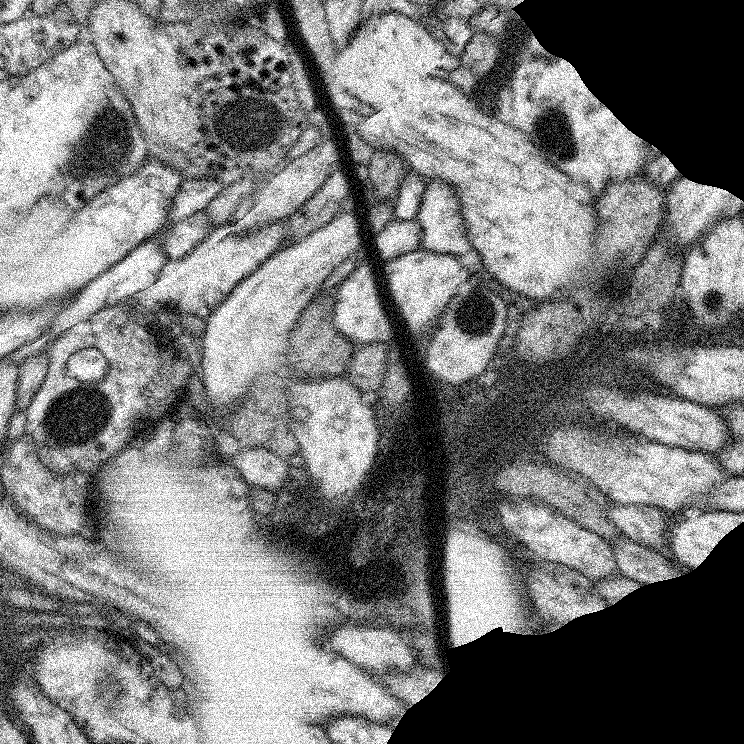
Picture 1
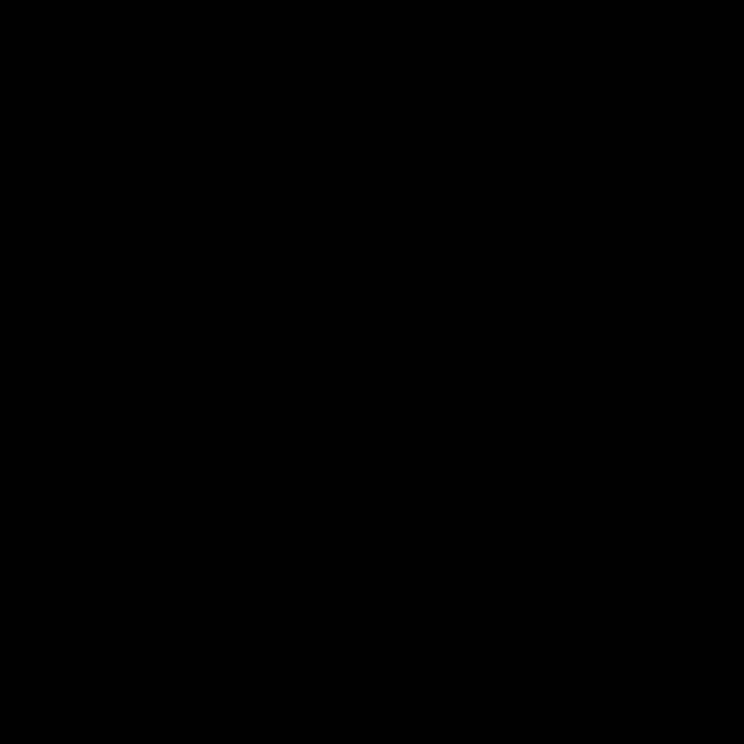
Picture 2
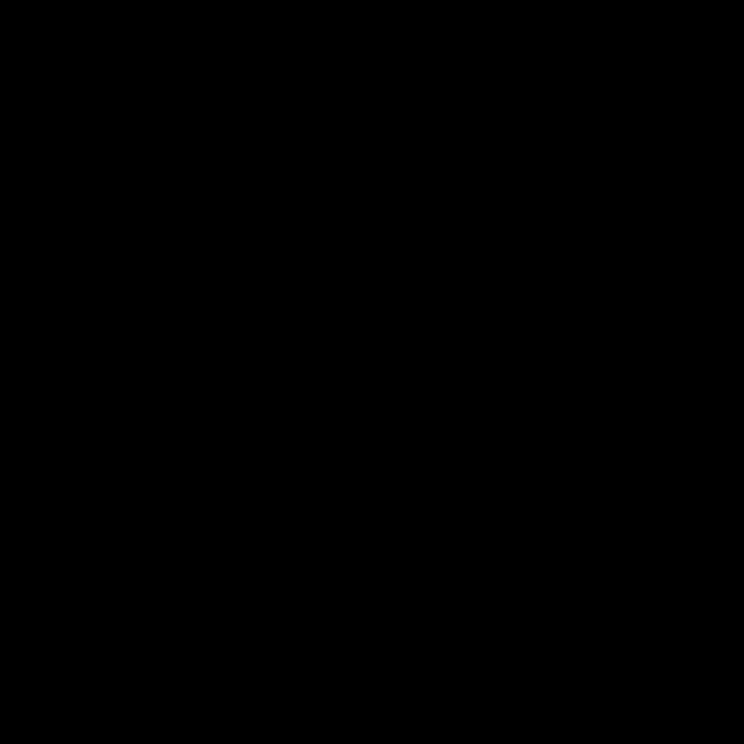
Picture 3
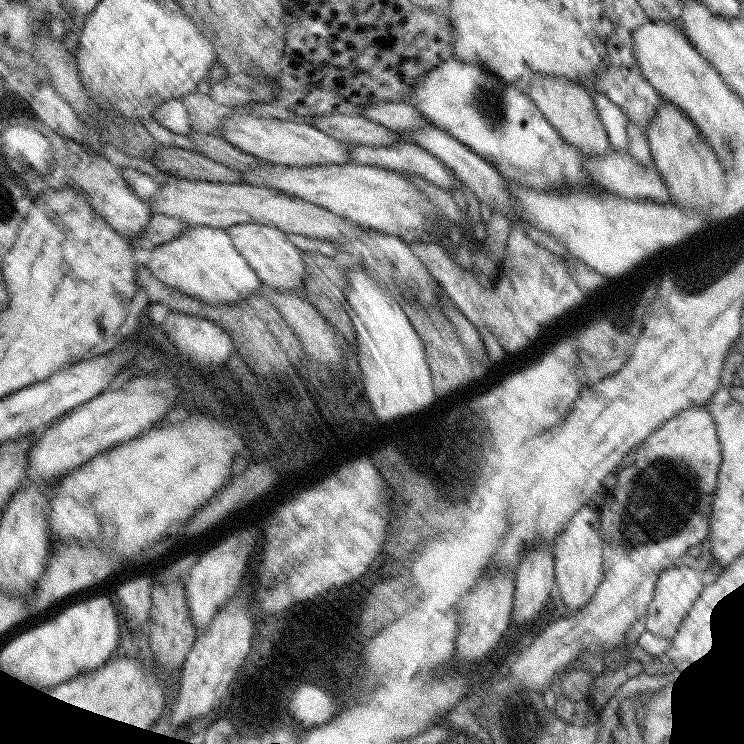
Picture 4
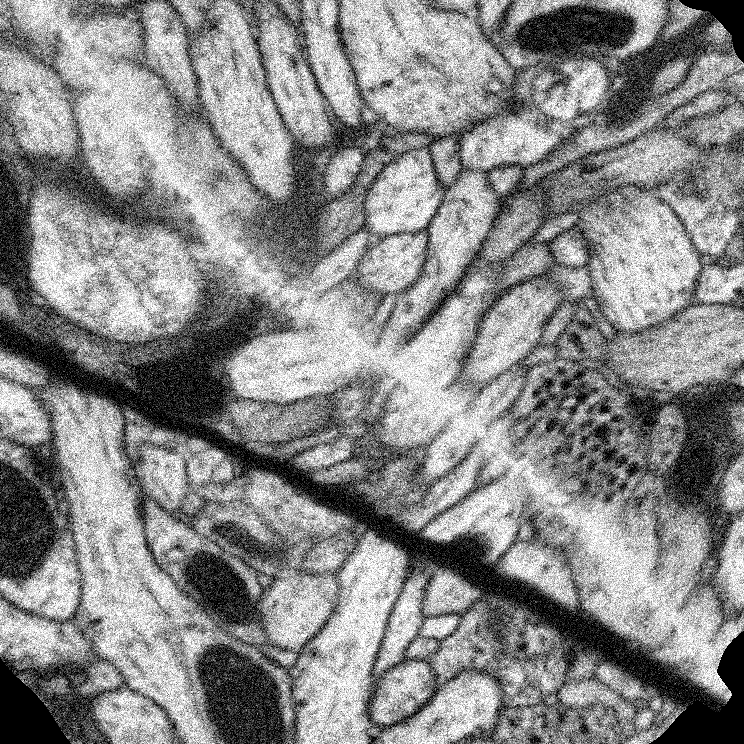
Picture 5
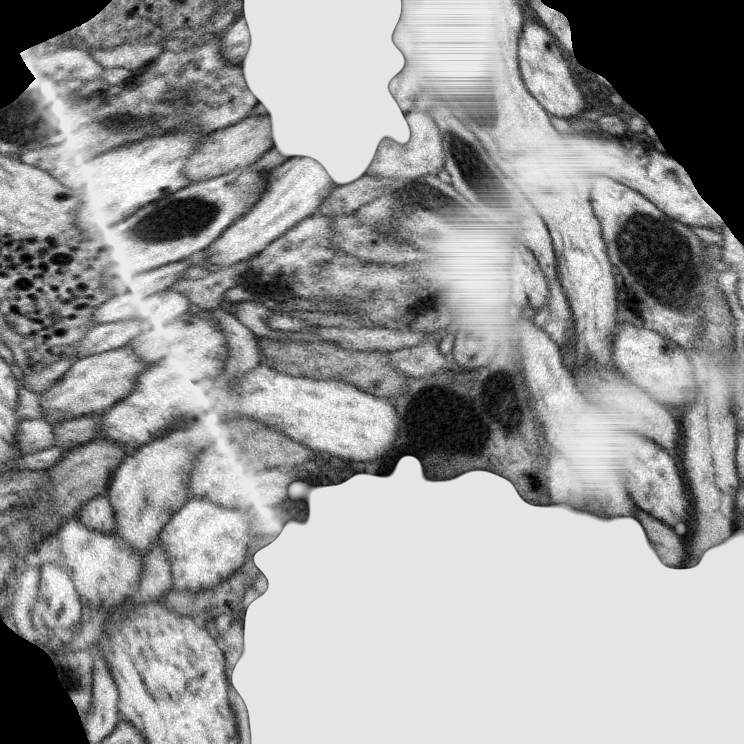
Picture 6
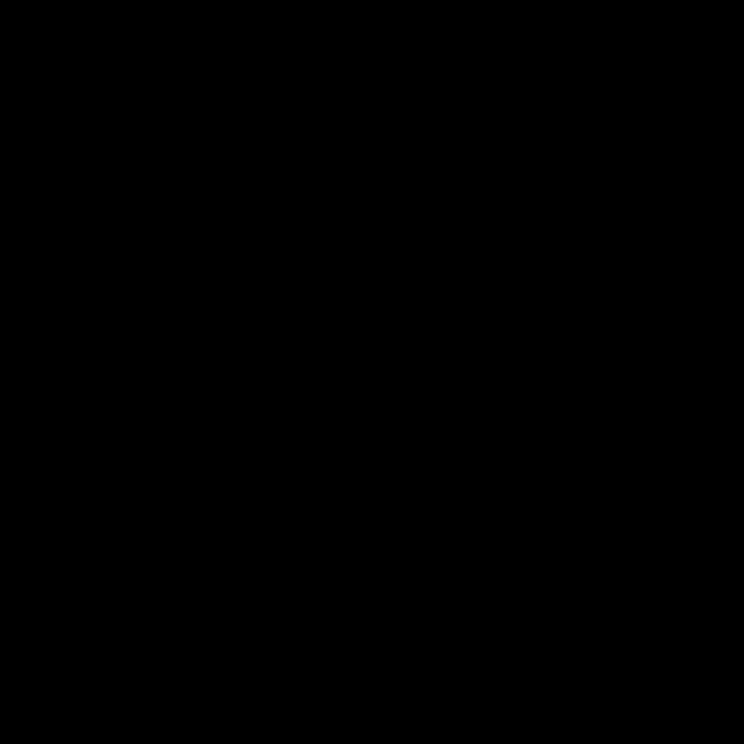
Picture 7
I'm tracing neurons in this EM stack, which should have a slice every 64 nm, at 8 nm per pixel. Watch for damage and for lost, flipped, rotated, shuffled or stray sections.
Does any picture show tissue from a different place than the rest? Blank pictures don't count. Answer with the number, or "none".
none

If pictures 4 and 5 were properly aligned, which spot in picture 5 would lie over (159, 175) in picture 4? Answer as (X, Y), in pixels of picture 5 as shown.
(502, 201)

